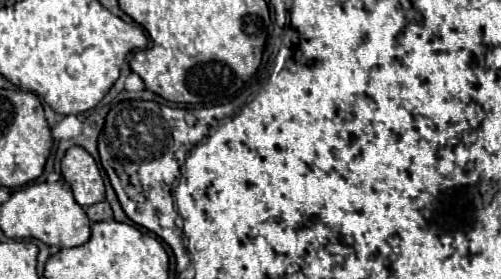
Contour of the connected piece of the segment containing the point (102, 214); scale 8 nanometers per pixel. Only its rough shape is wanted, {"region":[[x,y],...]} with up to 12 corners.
{"region":[[107,200],[87,206],[91,222],[111,220],[113,212]]}

